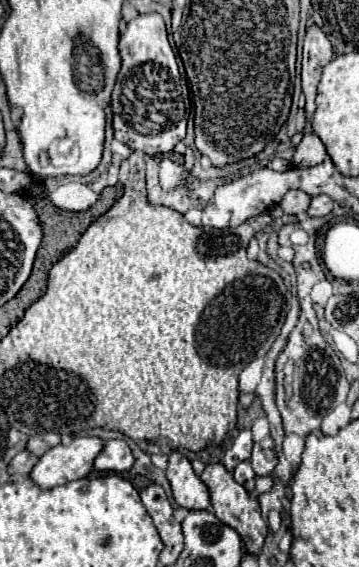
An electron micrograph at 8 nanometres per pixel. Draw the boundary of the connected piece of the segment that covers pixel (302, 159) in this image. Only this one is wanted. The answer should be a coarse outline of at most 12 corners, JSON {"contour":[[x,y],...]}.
{"contour":[[304,132],[292,164],[296,168],[320,164],[326,148],[314,132]]}

